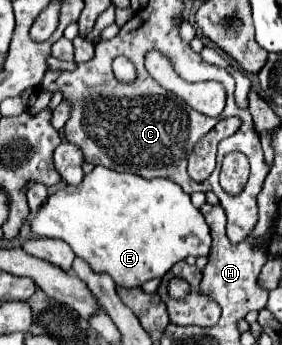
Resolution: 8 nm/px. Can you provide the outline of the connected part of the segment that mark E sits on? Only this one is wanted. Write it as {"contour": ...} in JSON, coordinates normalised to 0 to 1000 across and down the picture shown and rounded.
{"contour":[[[337,484],[273,542],[223,542],[167,577],[117,629],[110,670],[138,687],[195,687],[252,710],[259,733],[294,745],[344,791],[387,791],[429,832],[493,832],[528,809],[578,803],[621,762],[684,739],[741,739],[748,681],[713,612],[684,600],[670,565],[606,519],[507,519],[472,501],[415,501],[379,484]]]}

